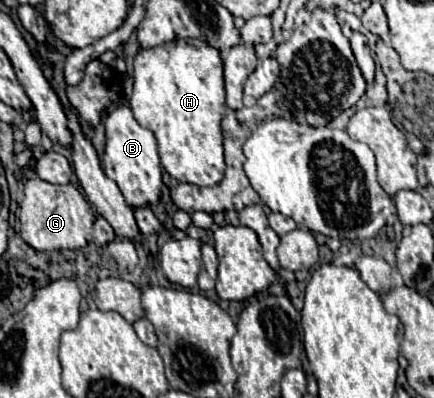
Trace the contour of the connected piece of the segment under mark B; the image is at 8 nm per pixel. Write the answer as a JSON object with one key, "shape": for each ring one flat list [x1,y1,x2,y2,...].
{"shape":[[125,104,111,108,103,124,105,124,105,134,107,134,107,146,105,146,105,156,103,156,105,174,119,186,125,202,131,208,155,204,163,188,163,172,161,172,155,136,151,134,151,130,137,124,137,120,131,114,131,108]]}

